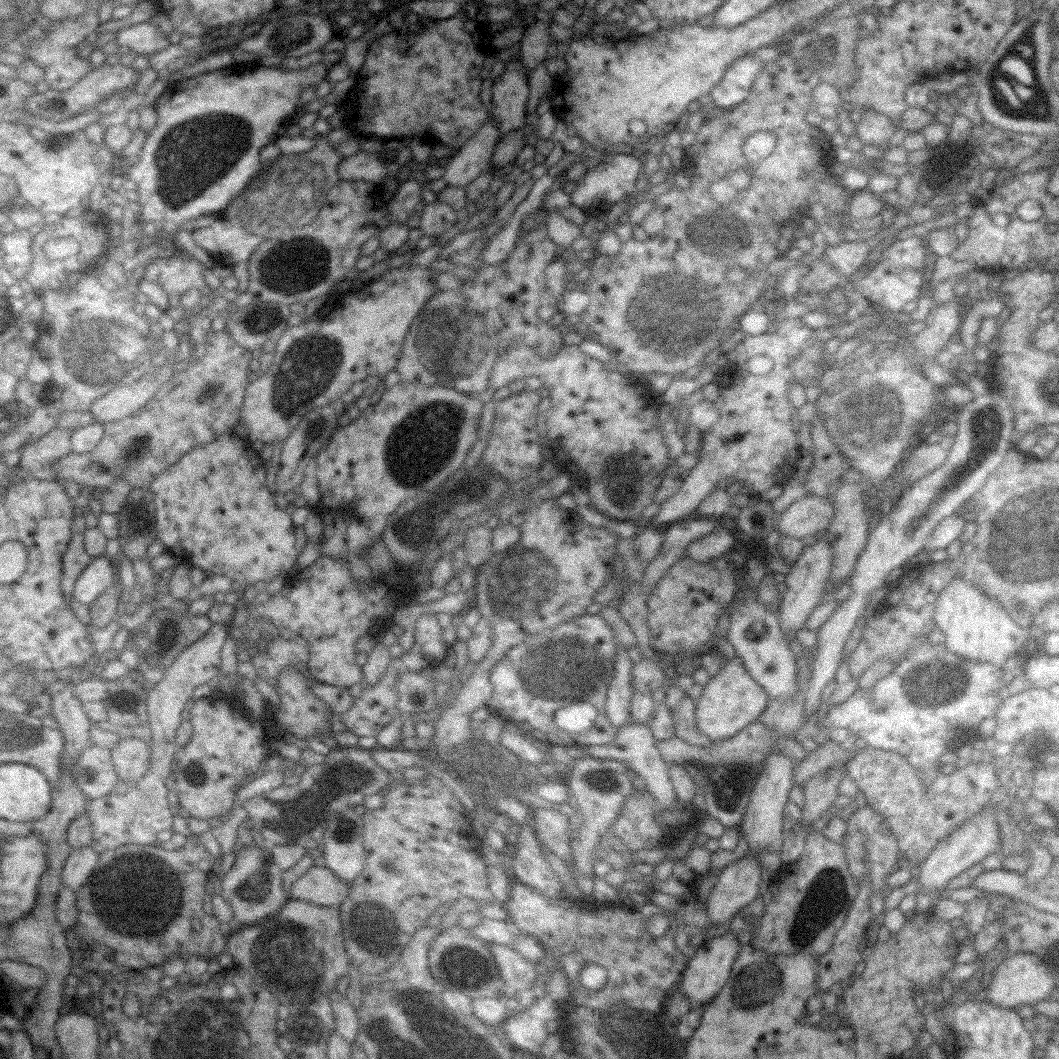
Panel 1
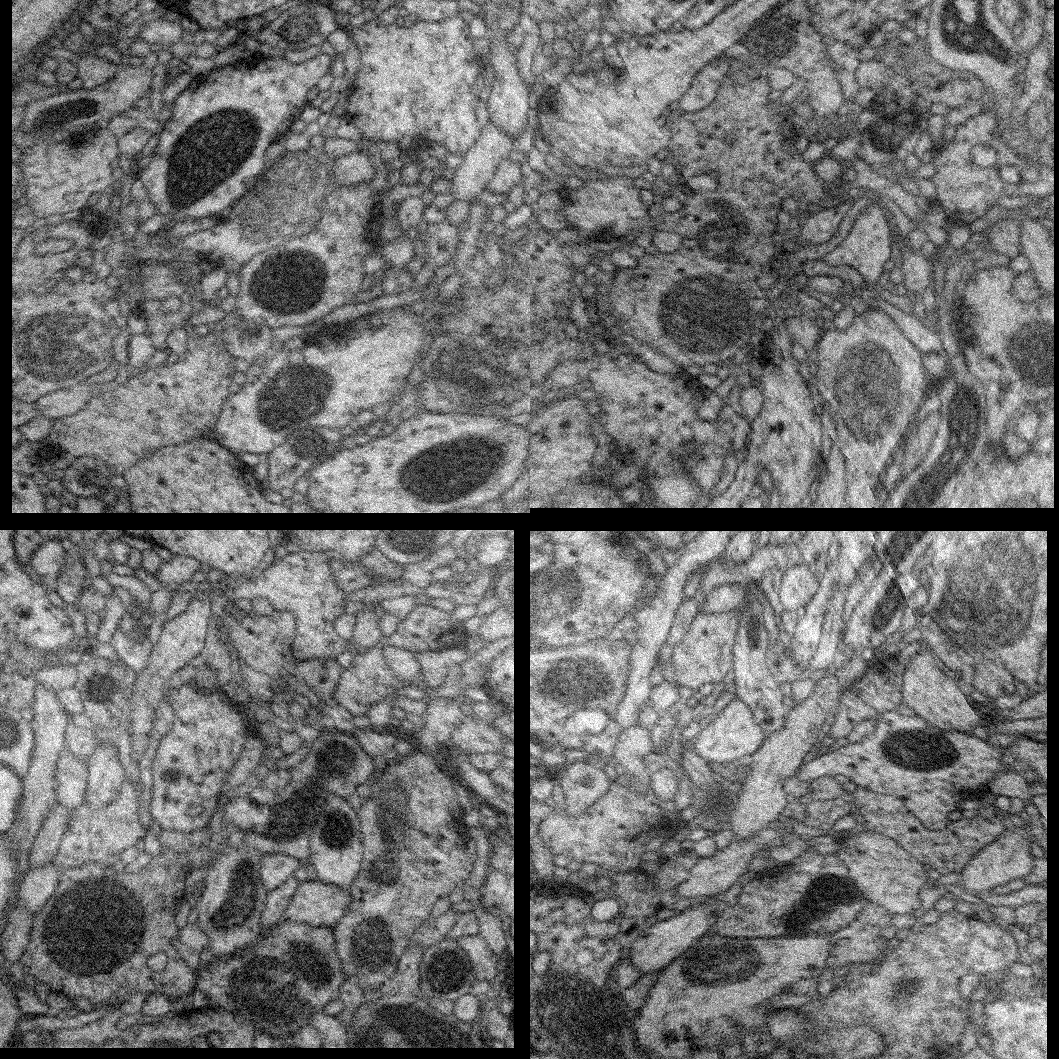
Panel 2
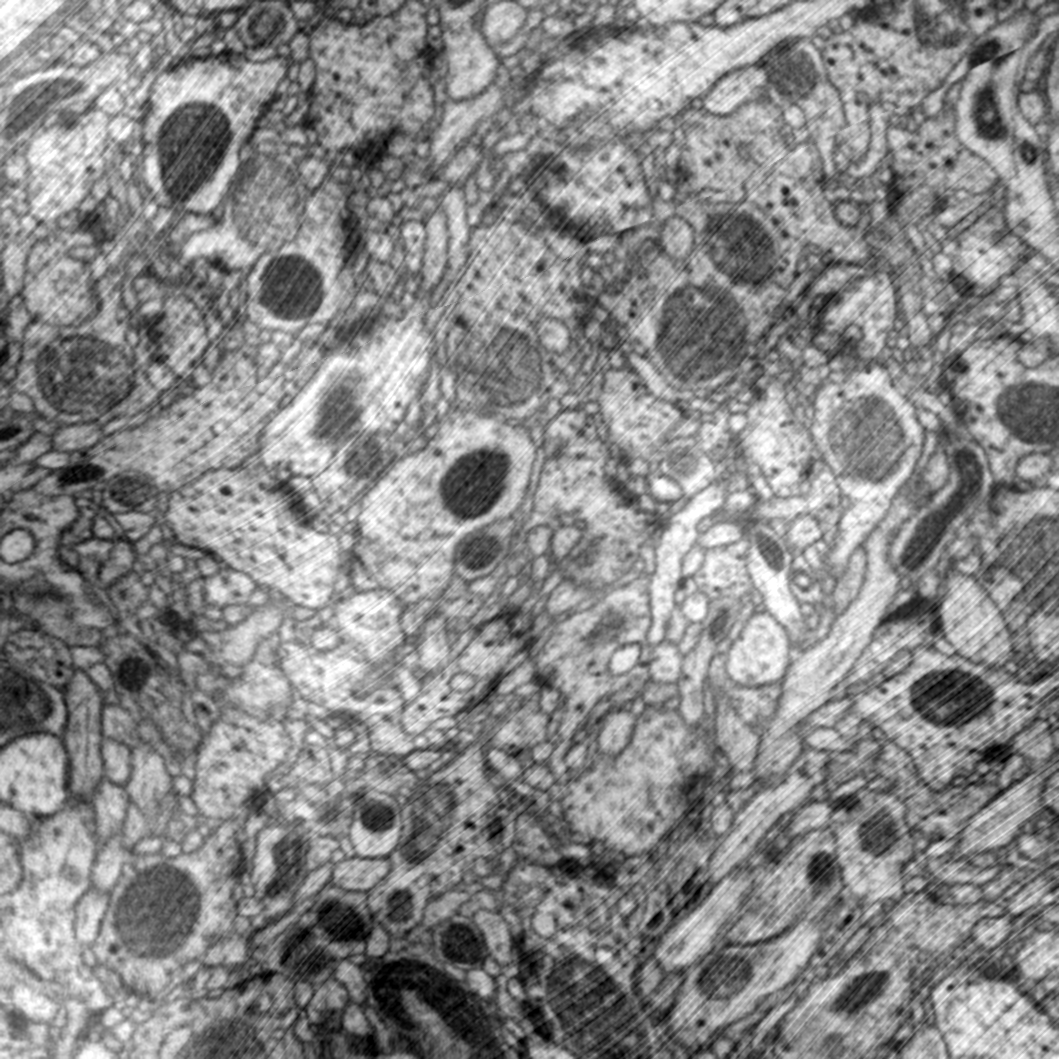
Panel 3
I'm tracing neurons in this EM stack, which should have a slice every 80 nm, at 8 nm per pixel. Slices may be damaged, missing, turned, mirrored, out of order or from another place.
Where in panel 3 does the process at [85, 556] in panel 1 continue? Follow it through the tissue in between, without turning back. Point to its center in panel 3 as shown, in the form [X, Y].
[81, 532]

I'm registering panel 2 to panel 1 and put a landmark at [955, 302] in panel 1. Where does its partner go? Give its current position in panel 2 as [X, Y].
[926, 259]

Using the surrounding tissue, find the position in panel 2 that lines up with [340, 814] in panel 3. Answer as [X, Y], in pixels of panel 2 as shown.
[294, 818]

